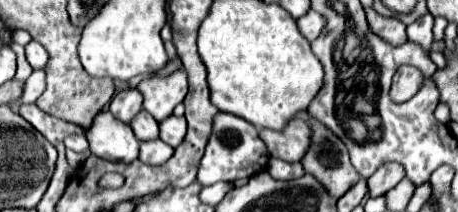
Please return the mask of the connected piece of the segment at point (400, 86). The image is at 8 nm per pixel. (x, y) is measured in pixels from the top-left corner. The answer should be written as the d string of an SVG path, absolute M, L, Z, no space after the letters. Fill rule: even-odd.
M403 65L393 77L389 95L395 103L403 103L403 101L411 99L421 85L423 85L423 75L419 73L419 69L415 69L411 65Z

